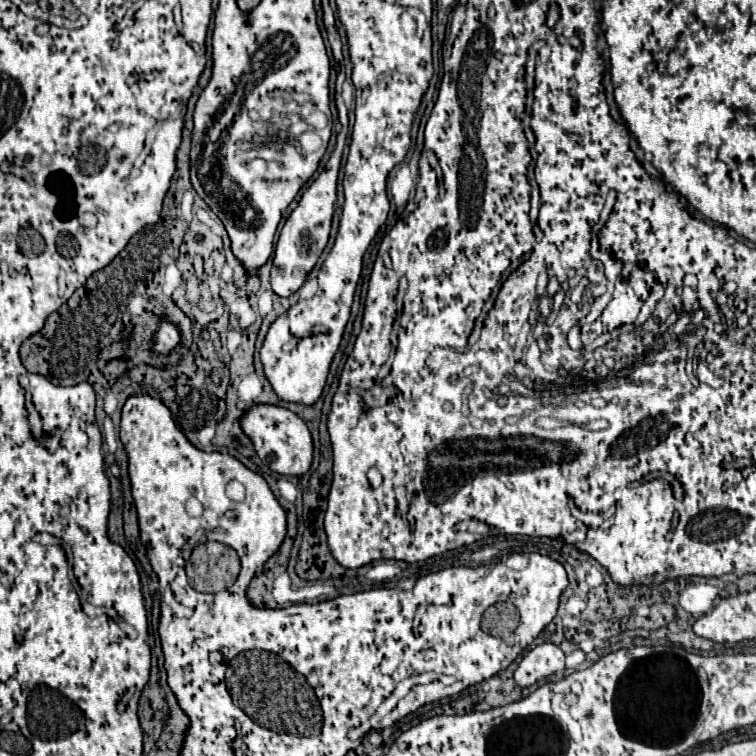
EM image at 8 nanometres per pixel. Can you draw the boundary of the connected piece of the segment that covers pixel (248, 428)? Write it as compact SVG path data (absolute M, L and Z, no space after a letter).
M256 403L242 413L240 427L254 443L258 457L268 461L272 471L290 477L290 475L302 475L310 469L310 465L312 465L312 437L310 437L306 423L294 411L278 407L278 405Z

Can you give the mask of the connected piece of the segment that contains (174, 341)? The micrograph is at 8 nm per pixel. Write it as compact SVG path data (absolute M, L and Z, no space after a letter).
M160 323L160 329L156 333L156 345L154 351L158 353L170 353L180 343L180 333L172 323Z

